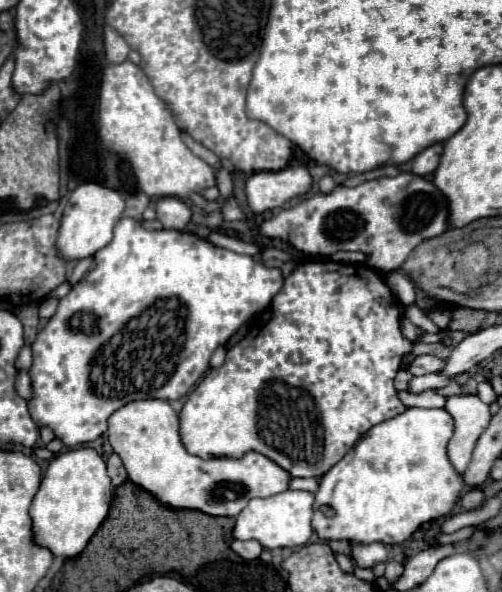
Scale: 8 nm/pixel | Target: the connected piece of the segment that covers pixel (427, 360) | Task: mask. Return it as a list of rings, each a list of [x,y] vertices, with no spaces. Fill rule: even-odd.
[[[418,355],[418,357],[410,363],[408,371],[410,371],[412,375],[426,375],[426,373],[430,373],[430,371],[438,371],[438,367],[442,367],[442,359],[434,357],[434,355]]]

